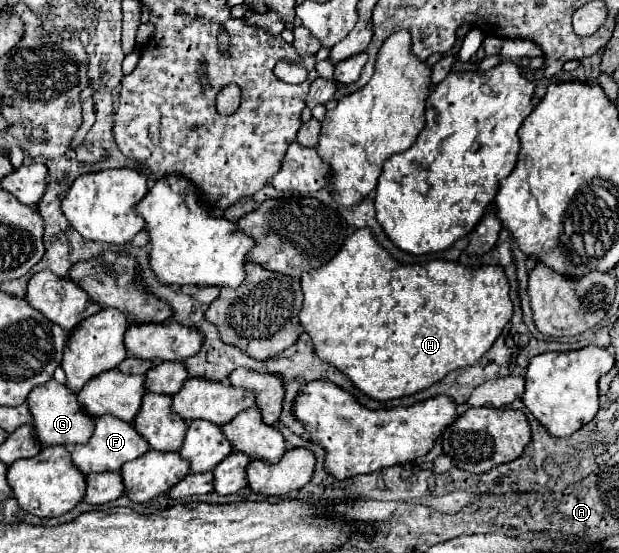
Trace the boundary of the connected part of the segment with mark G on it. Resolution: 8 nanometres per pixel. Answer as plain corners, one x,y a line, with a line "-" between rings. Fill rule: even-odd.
55,379
47,381
45,385
37,385
29,393
27,405
33,415
35,433
41,445
77,445
89,441
89,437
93,435
95,419
83,411
83,407
77,401
77,395
65,385
57,383

